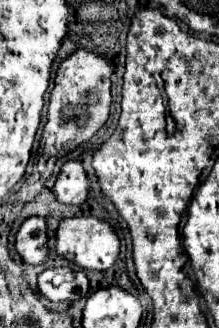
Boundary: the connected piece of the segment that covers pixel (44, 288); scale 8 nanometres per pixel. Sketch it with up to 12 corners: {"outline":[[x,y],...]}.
{"outline":[[49,268],[39,292],[51,302],[87,296],[83,270]]}

